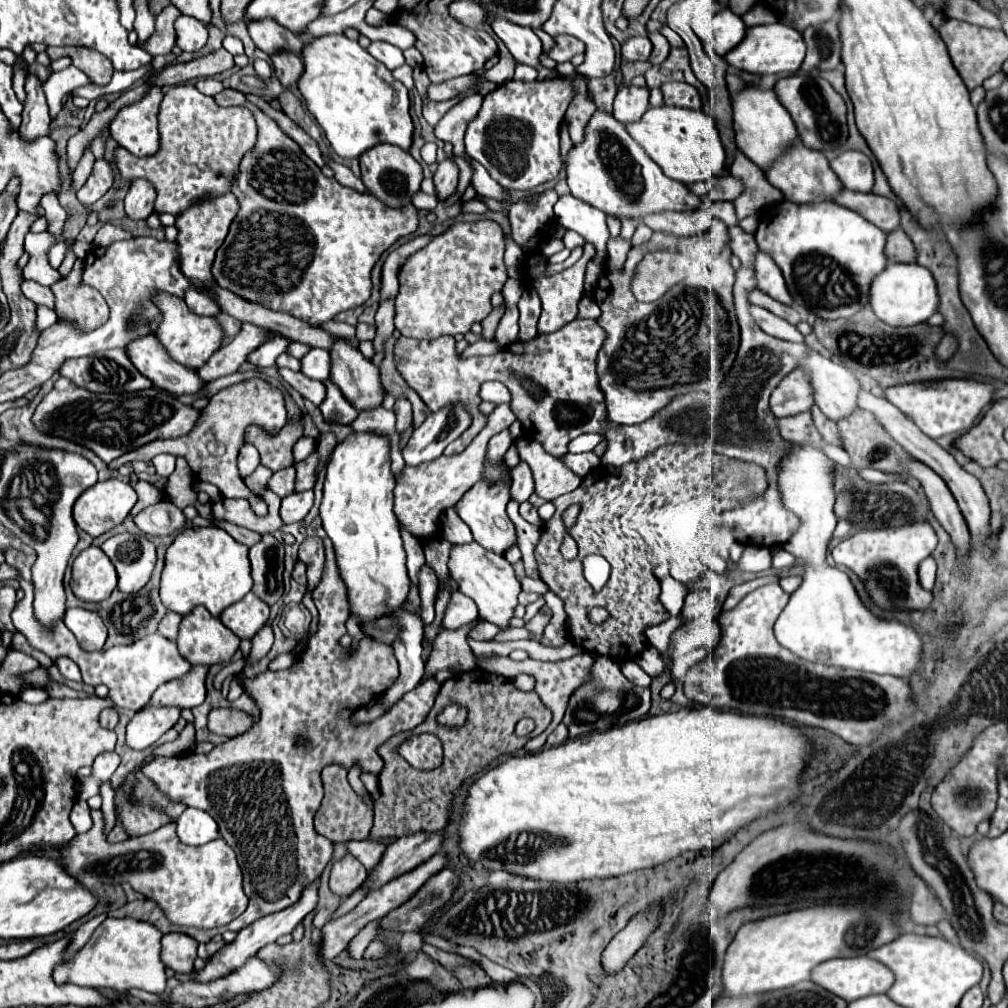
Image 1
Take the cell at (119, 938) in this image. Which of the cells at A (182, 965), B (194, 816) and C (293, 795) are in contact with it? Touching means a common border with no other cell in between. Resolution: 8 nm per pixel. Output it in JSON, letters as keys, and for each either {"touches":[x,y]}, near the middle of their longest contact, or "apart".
{"A":{"touches":[160,954]},"B":"apart","C":{"touches":[138,920]}}

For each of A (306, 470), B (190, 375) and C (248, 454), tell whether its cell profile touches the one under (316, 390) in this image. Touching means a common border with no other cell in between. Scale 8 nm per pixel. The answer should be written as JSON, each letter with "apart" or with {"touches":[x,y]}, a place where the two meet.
{"A":"apart","B":"apart","C":"apart"}

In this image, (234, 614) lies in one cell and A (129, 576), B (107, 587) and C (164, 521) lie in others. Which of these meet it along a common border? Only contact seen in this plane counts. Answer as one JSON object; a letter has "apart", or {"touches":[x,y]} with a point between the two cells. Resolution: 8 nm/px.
{"A":"apart","B":"apart","C":"apart"}

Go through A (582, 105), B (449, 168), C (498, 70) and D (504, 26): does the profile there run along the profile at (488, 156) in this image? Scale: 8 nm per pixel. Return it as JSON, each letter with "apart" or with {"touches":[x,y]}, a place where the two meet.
{"A":{"touches":[572,100]},"B":"apart","C":{"touches":[504,82]},"D":{"touches":[545,77]}}

